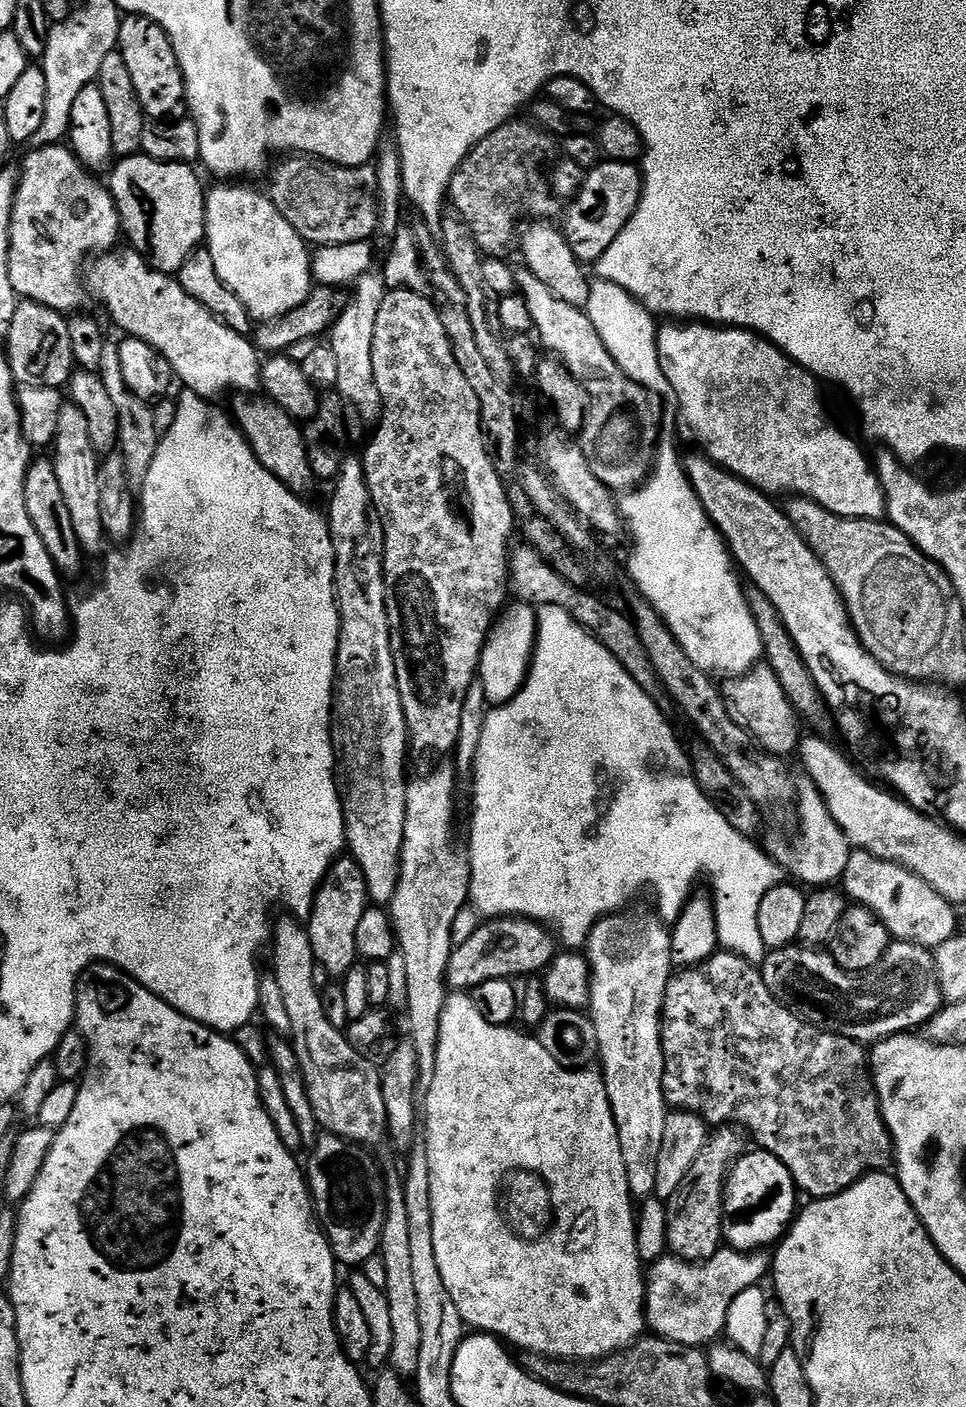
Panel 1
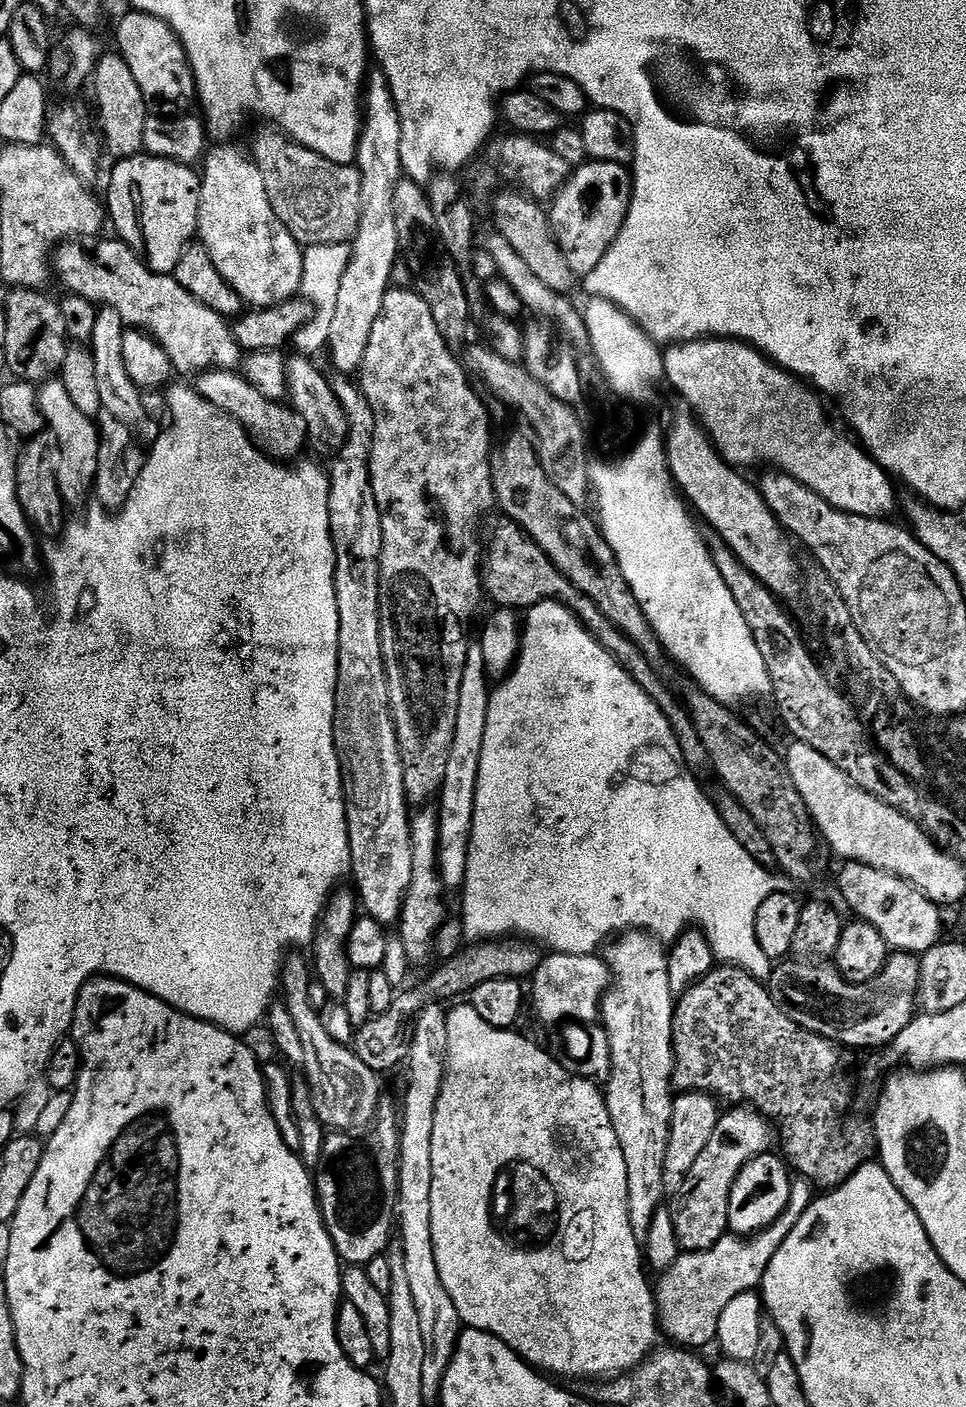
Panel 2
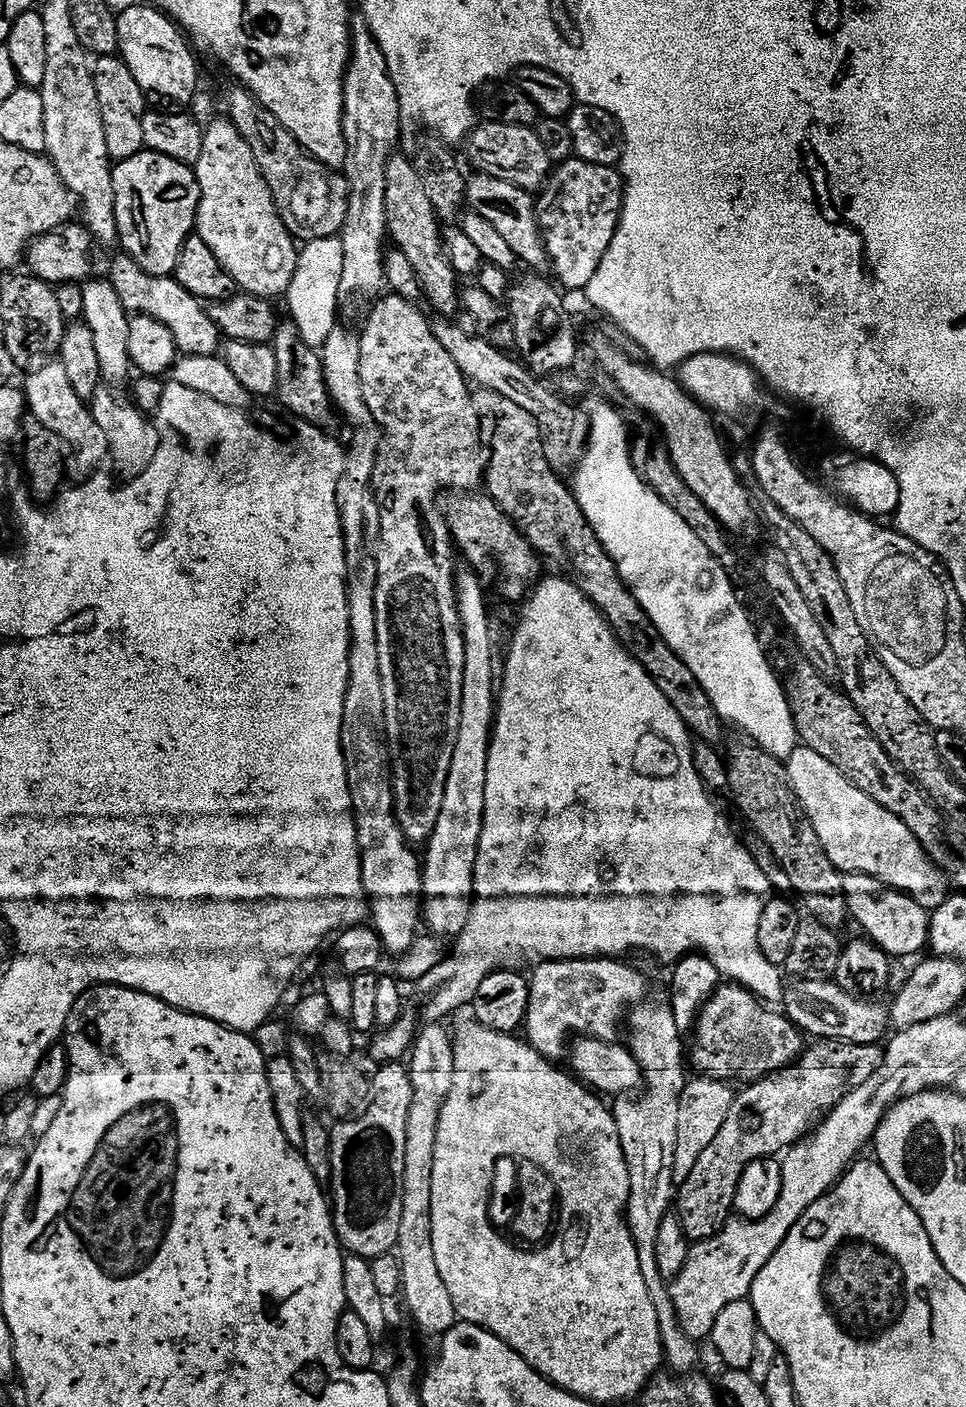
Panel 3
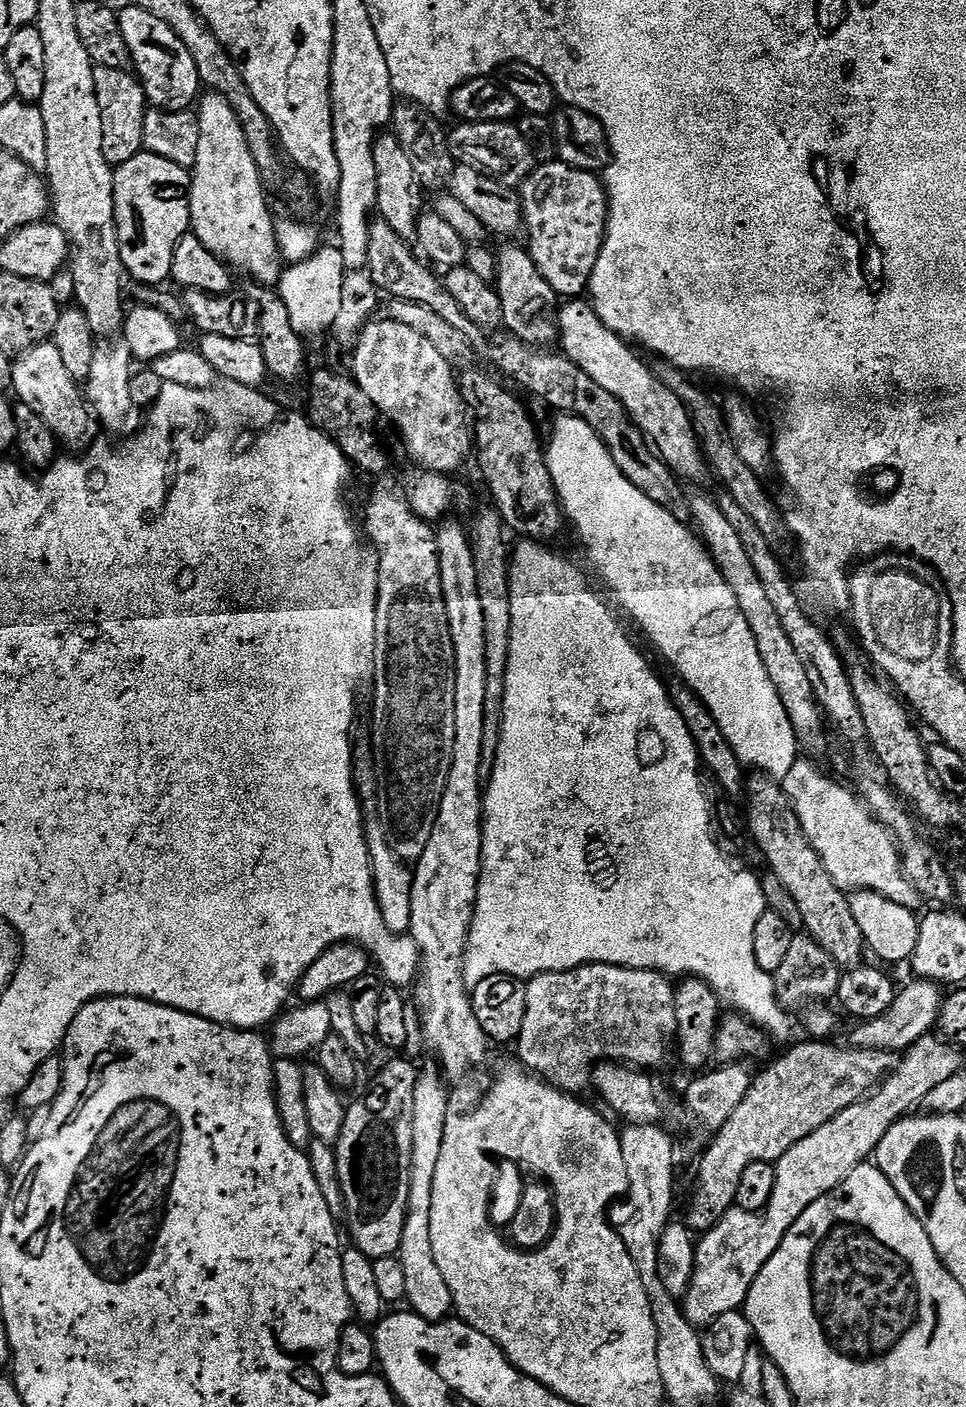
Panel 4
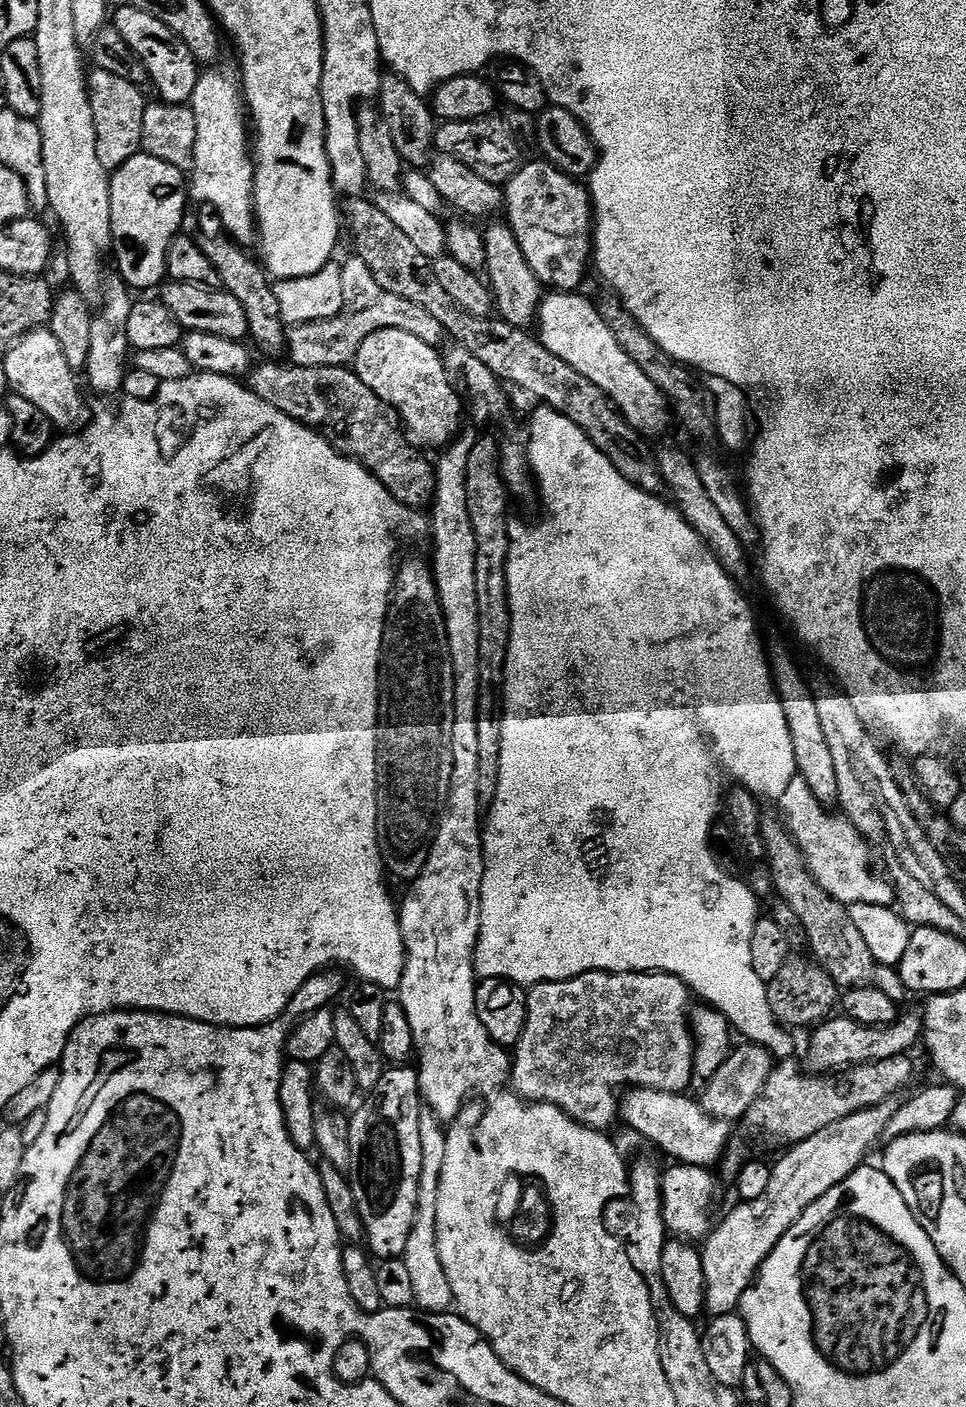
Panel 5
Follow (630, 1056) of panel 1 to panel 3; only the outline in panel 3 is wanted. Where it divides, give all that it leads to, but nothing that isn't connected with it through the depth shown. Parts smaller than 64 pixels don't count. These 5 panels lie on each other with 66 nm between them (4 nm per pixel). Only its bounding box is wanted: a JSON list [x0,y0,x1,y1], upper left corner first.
[614,1002,700,1374]

